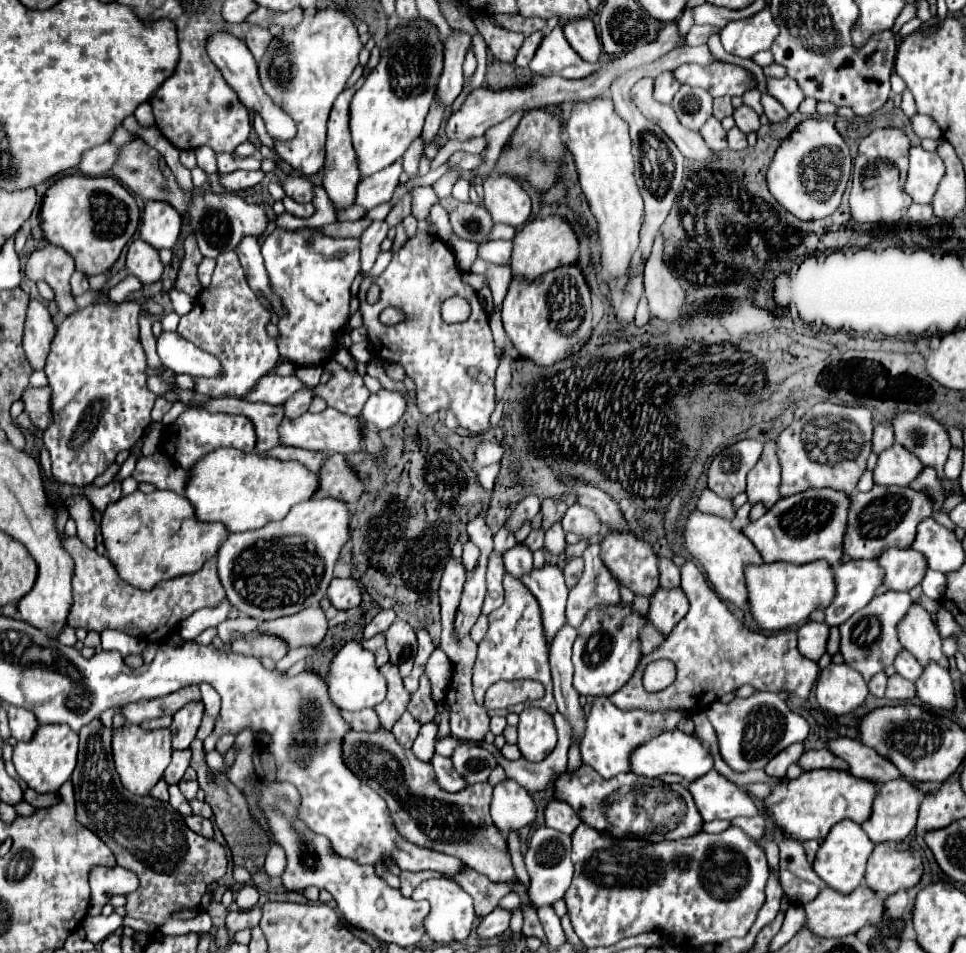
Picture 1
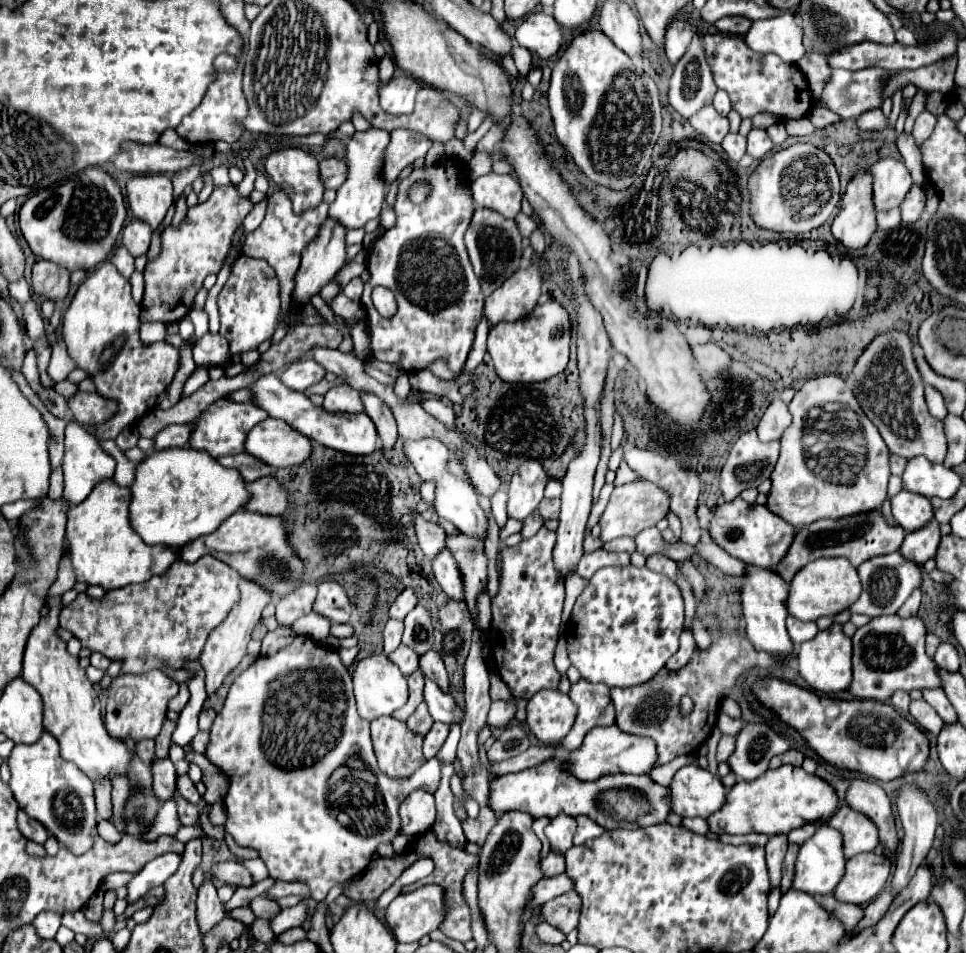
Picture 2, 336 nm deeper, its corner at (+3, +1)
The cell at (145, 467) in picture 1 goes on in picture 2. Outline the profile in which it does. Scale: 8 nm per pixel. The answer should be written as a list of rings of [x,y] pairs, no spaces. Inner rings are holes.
[[[68,421],[66,429],[64,429],[64,459],[62,459],[62,469],[64,469],[64,491],[62,491],[62,499],[70,505],[78,505],[82,503],[90,491],[94,489],[96,483],[100,483],[102,479],[108,479],[114,475],[116,469],[116,461],[98,445],[96,437],[92,433],[88,433],[80,423],[76,421]]]

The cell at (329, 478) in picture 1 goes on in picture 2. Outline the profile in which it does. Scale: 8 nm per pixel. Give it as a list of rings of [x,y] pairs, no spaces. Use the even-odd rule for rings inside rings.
[[[272,475],[246,483],[246,489],[250,493],[250,501],[244,507],[246,511],[262,515],[282,515],[288,509],[288,495]]]

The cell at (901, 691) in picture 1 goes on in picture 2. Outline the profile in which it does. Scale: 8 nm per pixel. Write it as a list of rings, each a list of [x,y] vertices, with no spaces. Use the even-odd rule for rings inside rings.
[[[912,701],[910,703],[910,717],[914,719],[916,725],[920,725],[924,731],[928,731],[934,737],[944,727],[944,721],[940,721],[938,713],[926,701]]]

